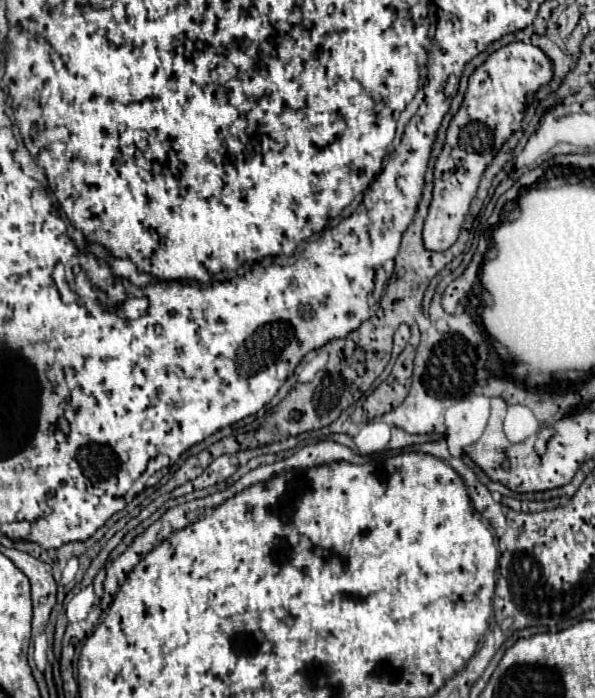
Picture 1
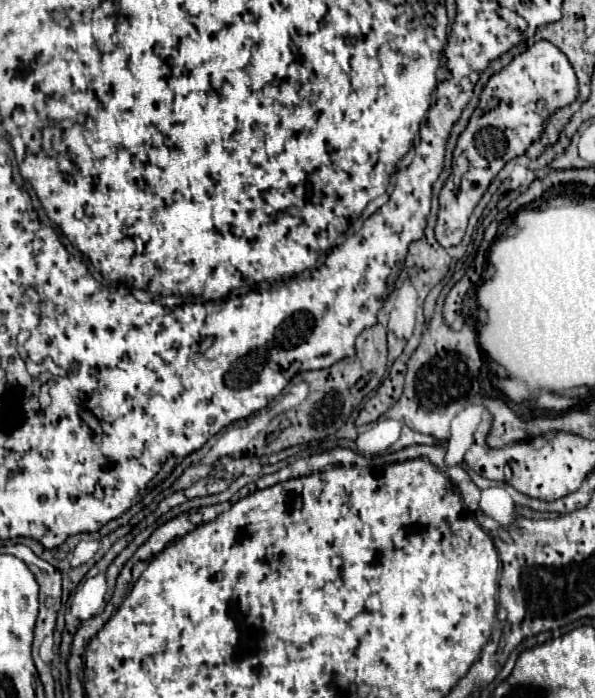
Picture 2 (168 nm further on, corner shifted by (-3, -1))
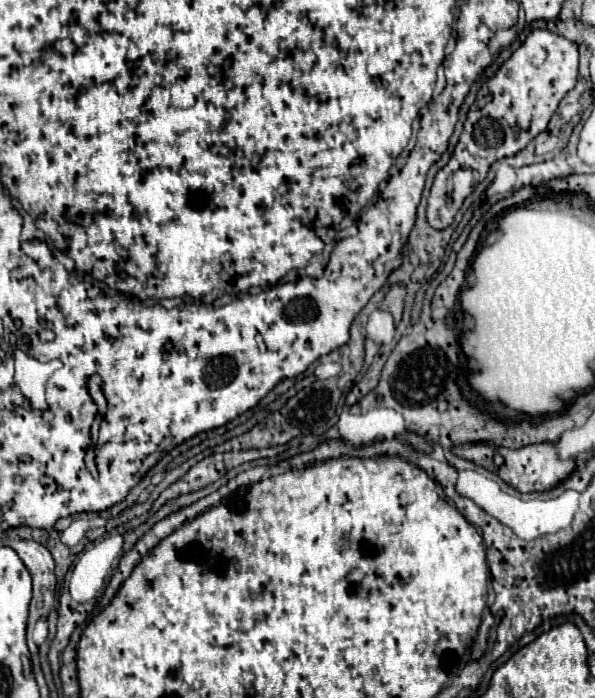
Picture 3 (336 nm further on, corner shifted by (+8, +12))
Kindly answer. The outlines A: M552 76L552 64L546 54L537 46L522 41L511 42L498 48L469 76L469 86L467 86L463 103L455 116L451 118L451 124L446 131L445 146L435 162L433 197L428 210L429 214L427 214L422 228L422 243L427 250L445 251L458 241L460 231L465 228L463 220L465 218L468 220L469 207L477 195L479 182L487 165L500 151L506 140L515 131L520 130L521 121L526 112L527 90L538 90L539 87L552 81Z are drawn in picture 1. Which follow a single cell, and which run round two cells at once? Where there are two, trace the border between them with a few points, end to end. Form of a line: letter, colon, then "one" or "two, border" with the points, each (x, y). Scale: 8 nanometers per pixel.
A: one

